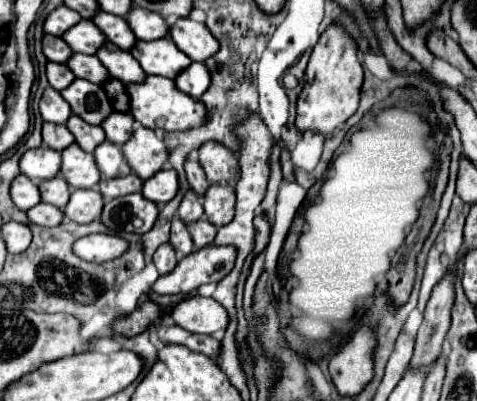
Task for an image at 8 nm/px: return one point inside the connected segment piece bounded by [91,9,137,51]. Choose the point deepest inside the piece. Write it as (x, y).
(113, 27)

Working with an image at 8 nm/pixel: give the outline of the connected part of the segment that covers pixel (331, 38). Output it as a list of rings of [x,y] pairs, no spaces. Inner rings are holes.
[[[327,29],[319,37],[305,69],[305,87],[297,99],[295,127],[299,129],[299,133],[315,131],[329,137],[356,112],[359,106],[359,89],[363,83],[363,67],[357,61],[355,51],[357,45],[343,31],[329,33]]]

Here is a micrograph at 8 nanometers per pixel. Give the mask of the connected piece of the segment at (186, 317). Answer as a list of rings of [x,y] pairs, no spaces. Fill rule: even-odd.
[[[195,291],[181,297],[169,309],[169,317],[183,329],[191,333],[213,335],[225,331],[227,311],[211,297],[201,297]]]

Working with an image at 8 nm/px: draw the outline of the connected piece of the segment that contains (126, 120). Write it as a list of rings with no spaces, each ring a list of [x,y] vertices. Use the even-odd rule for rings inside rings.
[[[113,111],[109,117],[103,119],[101,127],[103,127],[103,131],[105,131],[105,135],[107,135],[107,139],[111,143],[123,145],[131,137],[131,133],[133,133],[133,121],[135,119],[131,117],[131,113]]]

